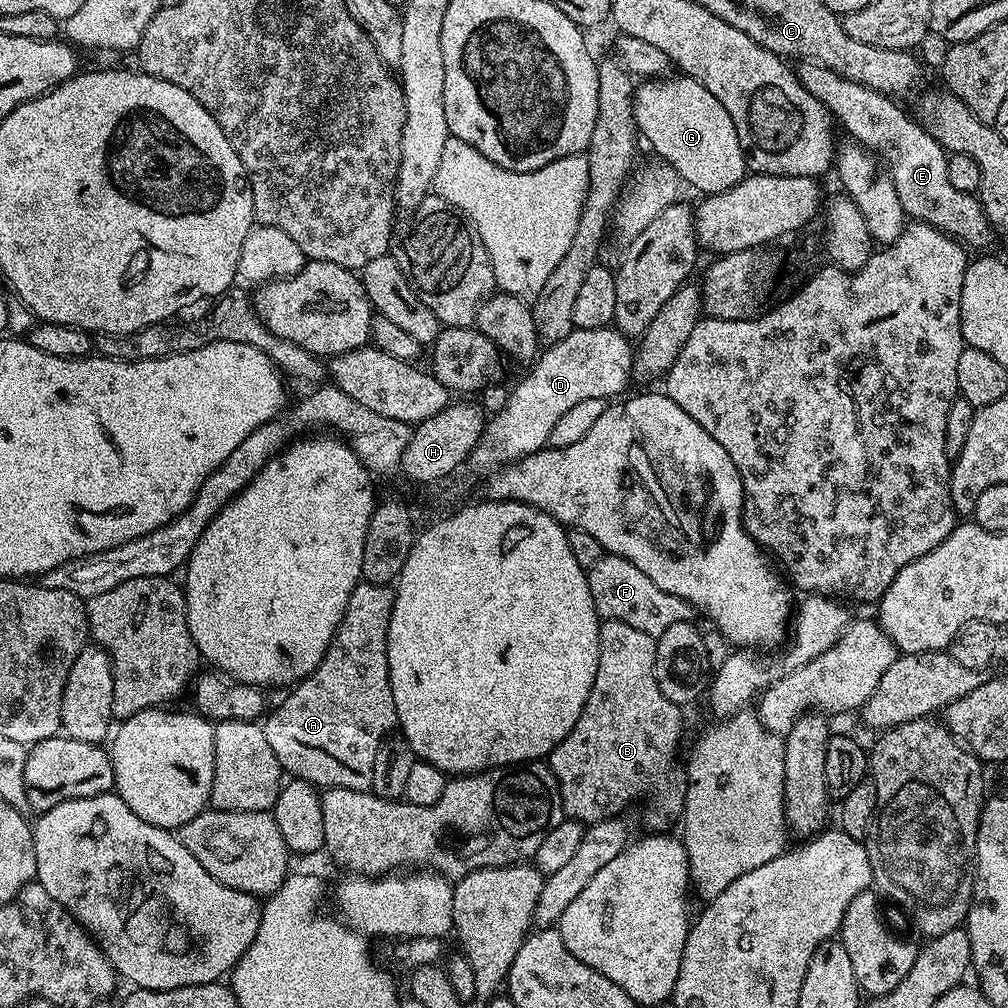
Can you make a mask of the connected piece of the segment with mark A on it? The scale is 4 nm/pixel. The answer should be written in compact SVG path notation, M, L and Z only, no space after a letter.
M367 582L356 584L346 602L342 622L328 643L320 665L305 680L295 685L289 691L292 693L273 712L271 709L263 717L266 743L270 745L270 750L274 750L274 758L278 758L281 769L289 777L314 784L320 790L349 788L367 792L371 789L374 754L378 754L378 746L388 739L398 724L388 665L388 631L395 597L396 593L389 585Z

